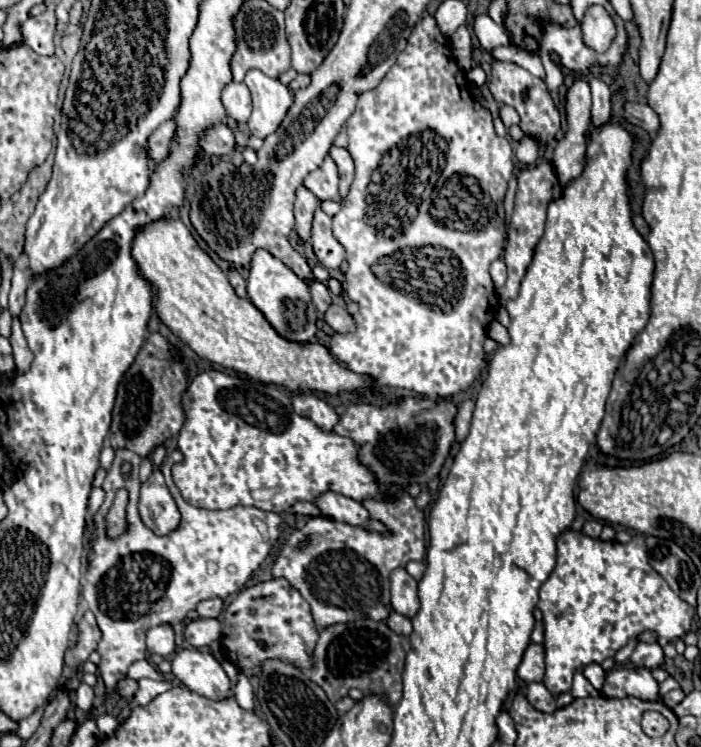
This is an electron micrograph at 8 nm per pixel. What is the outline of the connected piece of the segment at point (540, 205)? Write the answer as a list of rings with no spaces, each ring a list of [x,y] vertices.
[[[540,161],[538,165],[534,165],[532,169],[524,169],[518,175],[518,189],[516,189],[516,201],[514,201],[514,211],[510,217],[510,227],[508,227],[508,241],[506,241],[506,253],[504,253],[504,261],[508,265],[508,281],[506,285],[500,289],[498,297],[502,301],[506,299],[514,299],[518,295],[520,289],[520,281],[534,257],[534,249],[538,245],[538,241],[542,239],[544,233],[544,223],[546,223],[546,209],[550,205],[550,201],[558,199],[562,195],[562,185],[550,165],[550,161]]]

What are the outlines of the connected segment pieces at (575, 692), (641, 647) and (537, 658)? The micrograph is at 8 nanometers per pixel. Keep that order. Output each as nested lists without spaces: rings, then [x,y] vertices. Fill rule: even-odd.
[[[580,671],[574,675],[574,683],[572,683],[572,691],[570,693],[576,699],[580,699],[580,697],[596,697],[598,695],[598,691],[590,685],[590,681]]]
[[[638,643],[630,661],[638,667],[646,667],[646,669],[654,669],[660,667],[664,663],[664,653],[662,647],[658,643]]]
[[[530,643],[526,653],[524,653],[524,659],[518,667],[518,677],[524,681],[524,683],[540,683],[544,679],[544,647],[542,645],[536,645],[536,643]]]

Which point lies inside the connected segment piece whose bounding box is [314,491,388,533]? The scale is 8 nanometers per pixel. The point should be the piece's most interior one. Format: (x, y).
(333, 505)

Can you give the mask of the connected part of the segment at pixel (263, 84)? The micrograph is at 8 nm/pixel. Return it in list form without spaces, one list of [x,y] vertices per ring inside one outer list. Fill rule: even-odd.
[[[250,69],[244,83],[252,93],[254,105],[248,119],[248,129],[252,135],[264,139],[278,129],[288,107],[294,103],[294,95],[290,95],[290,89],[278,79],[272,79],[258,69]]]

